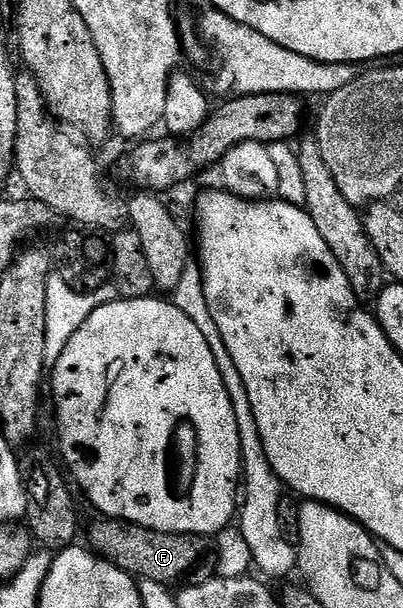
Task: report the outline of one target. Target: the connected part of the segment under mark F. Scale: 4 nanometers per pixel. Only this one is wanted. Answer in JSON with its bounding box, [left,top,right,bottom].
[85,518,219,590]

